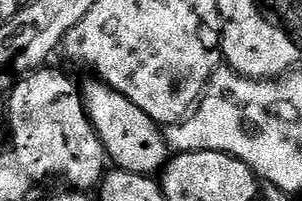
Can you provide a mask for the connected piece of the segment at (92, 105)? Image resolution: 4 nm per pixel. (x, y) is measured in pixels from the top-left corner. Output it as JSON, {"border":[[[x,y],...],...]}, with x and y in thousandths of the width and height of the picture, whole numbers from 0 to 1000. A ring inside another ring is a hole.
{"border":[[[328,408],[301,413],[285,428],[275,423],[272,438],[278,542],[291,552],[298,607],[338,706],[348,781],[381,831],[417,846],[430,866],[513,881],[563,791],[563,741],[546,697],[546,662],[536,652],[533,622],[510,612],[497,587],[497,567],[483,567],[483,547],[457,547],[457,527],[444,527],[444,507],[430,507],[424,488],[404,468],[391,468],[364,428]]]}

